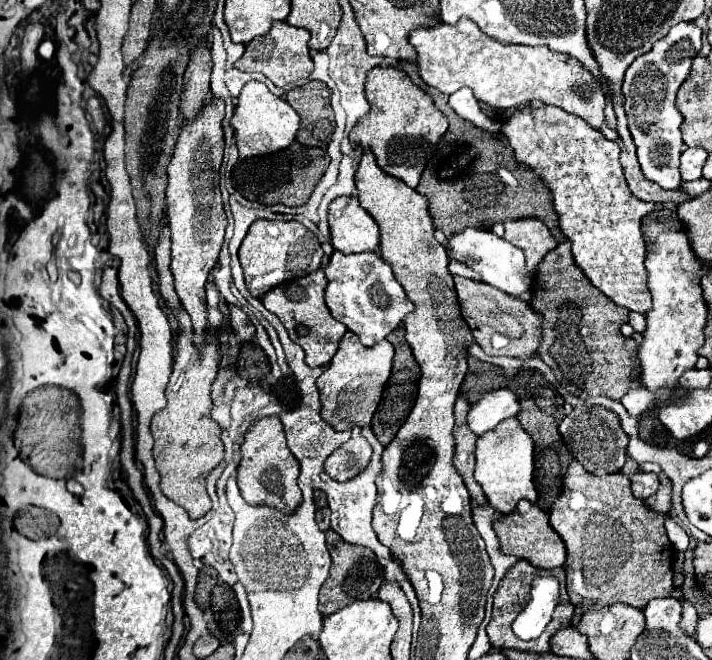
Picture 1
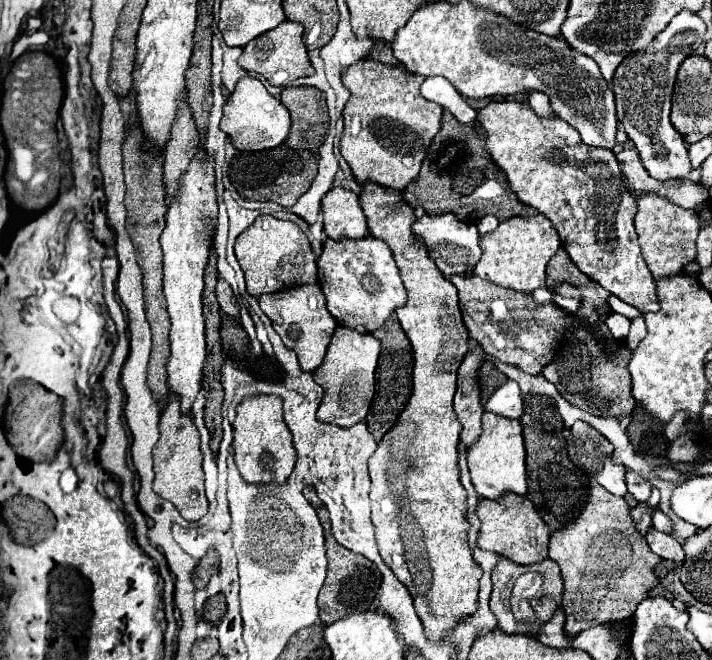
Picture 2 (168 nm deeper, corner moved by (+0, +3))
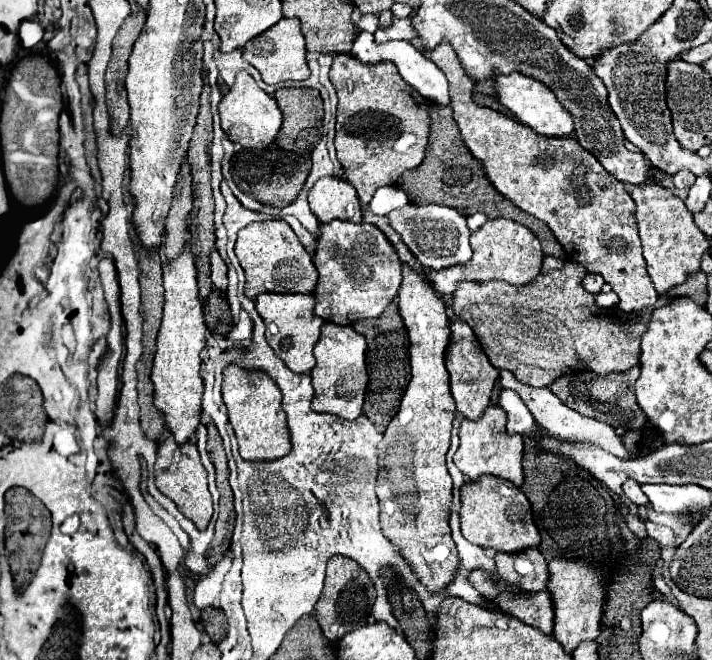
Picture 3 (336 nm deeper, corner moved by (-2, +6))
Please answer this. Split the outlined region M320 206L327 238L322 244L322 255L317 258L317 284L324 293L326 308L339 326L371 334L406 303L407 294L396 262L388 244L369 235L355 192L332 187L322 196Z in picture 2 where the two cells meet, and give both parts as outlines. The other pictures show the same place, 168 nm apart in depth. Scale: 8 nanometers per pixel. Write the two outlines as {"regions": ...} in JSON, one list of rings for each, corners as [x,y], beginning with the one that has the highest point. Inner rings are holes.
{"regions":[[[[332,187],[322,196],[320,206],[324,216],[324,232],[330,239],[358,239],[369,235],[366,216],[355,192]]],[[[372,235],[352,239],[341,237],[338,240],[327,237],[322,244],[322,255],[317,258],[317,284],[326,299],[326,308],[339,326],[356,330],[360,334],[371,334],[387,322],[395,310],[406,303],[406,290],[392,257],[390,247],[383,240]]]]}

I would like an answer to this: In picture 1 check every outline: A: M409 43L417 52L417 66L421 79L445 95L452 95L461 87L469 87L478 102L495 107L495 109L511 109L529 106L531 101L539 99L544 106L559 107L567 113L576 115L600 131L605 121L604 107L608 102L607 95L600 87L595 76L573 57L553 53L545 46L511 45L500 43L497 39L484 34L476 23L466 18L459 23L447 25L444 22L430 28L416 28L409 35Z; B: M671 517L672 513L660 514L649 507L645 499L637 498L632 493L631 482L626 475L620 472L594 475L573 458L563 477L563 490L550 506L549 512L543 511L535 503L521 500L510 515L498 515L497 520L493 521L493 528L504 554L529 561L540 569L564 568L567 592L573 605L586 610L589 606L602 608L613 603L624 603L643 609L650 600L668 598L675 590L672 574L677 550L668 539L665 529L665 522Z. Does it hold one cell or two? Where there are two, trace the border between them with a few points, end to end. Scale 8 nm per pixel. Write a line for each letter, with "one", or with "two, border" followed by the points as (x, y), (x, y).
A: one
B: two, border (549, 512), (549, 524), (563, 541), (565, 547), (564, 567)

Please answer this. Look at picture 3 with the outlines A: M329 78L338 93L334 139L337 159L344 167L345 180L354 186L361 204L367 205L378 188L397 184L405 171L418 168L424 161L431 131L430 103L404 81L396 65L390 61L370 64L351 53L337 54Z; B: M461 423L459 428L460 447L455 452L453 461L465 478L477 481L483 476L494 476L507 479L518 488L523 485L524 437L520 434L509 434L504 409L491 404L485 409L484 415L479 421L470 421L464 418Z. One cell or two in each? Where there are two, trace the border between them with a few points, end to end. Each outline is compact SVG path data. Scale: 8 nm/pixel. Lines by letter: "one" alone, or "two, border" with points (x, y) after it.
A: one
B: one

